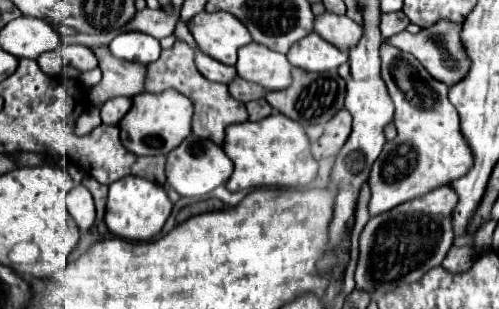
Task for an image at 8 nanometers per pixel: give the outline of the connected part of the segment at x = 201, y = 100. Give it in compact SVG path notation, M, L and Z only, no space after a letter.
M176 41L176 45L170 51L162 51L160 59L148 65L148 83L146 83L146 91L150 93L162 93L166 89L176 89L180 93L184 93L192 103L194 103L194 121L192 121L192 133L204 137L204 139L212 139L216 145L224 143L224 131L228 125L234 123L244 123L248 121L248 111L244 107L244 103L232 99L232 95L228 93L228 85L224 83L214 83L204 79L192 59L192 49L184 47L184 43Z

